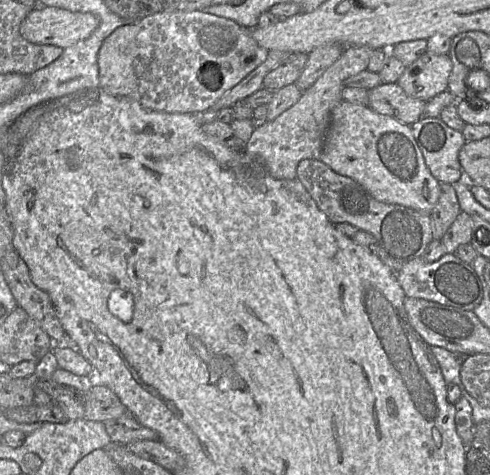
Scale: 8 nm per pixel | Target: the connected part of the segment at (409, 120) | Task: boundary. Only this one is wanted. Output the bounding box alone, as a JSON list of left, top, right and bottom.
[368,83,426,126]

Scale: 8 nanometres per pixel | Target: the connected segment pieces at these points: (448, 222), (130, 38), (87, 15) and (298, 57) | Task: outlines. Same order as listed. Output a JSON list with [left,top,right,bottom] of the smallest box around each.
[[430,183,461,240],[98,11,268,114],[20,5,98,49],[263,53,308,91]]

